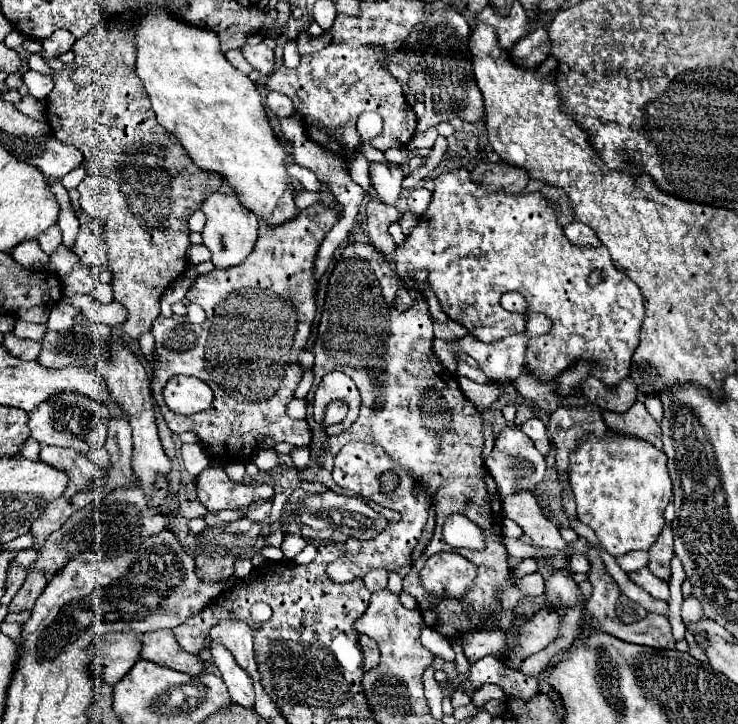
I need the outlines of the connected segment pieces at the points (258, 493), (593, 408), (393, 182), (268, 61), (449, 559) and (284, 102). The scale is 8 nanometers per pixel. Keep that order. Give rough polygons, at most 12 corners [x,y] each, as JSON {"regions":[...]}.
{"regions":[[[221,466],[197,476],[199,502],[239,510],[275,496],[269,484],[239,484]],[[597,404],[561,406],[549,414],[557,470],[585,434],[605,436]],[[371,164],[379,202],[395,206],[405,174]],[[265,42],[245,44],[247,62],[267,76],[273,50]],[[455,552],[427,558],[421,586],[437,598],[461,598],[477,566]],[[267,92],[265,104],[279,118],[293,114],[293,104],[279,92]]]}

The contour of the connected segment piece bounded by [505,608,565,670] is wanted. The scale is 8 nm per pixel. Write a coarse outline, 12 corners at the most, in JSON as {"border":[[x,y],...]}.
{"border":[[541,608],[525,626],[505,664],[527,656],[557,638],[565,612]]}

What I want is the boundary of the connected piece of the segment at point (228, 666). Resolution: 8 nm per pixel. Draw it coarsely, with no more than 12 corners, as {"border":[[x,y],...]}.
{"border":[[211,640],[215,666],[235,704],[253,708],[253,684],[235,656]]}

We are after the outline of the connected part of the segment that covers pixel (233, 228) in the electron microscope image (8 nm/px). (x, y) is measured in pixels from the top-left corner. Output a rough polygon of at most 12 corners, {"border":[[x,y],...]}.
{"border":[[235,192],[199,208],[215,268],[241,264],[257,238],[257,216]]}

